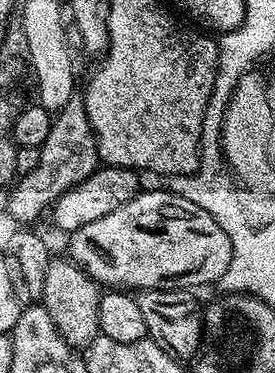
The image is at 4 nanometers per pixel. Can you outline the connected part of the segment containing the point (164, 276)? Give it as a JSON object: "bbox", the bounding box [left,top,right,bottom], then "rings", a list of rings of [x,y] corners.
{"bbox":[69,188,231,292],"rings":[[[170,188],[146,190],[144,189],[142,192],[136,194],[133,200],[129,200],[129,204],[121,204],[121,208],[117,208],[117,212],[109,212],[109,216],[101,216],[101,220],[93,220],[93,224],[85,224],[85,228],[74,231],[70,235],[71,251],[69,251],[69,257],[71,261],[76,262],[94,282],[99,283],[100,287],[114,288],[124,292],[185,290],[196,288],[195,286],[207,286],[210,282],[211,285],[218,283],[219,278],[225,276],[225,268],[229,268],[229,260],[231,259],[229,236],[225,236],[221,224],[217,224],[217,220],[213,220],[213,216],[209,216],[209,212],[205,212],[205,208],[197,208],[197,204],[193,204],[193,200],[185,200],[185,196],[177,196]]]}

